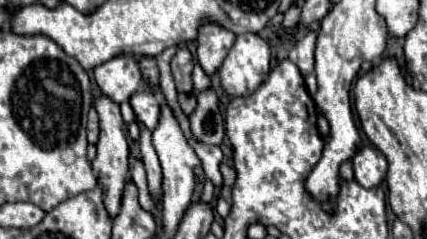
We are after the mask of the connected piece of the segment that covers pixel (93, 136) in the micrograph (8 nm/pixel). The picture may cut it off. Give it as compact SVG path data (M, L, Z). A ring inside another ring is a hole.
M94 104L90 106L90 114L88 114L88 142L90 144L98 142L98 112Z

